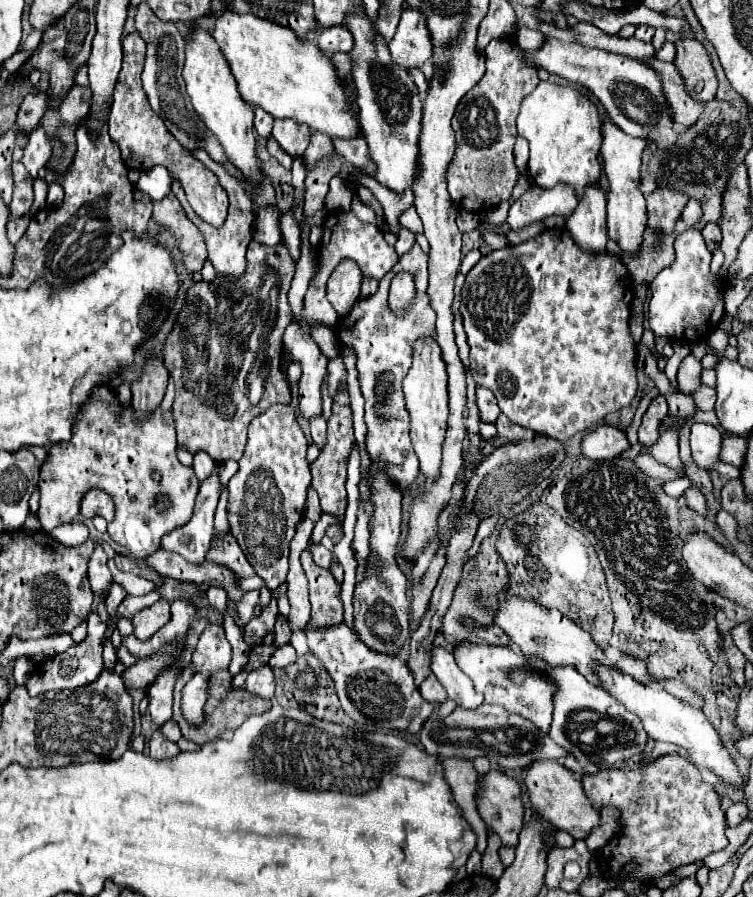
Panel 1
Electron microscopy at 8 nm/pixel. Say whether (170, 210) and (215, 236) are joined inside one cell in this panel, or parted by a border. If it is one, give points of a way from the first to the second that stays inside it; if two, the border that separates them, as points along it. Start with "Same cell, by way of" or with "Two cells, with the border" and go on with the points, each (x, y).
Two cells, with the border (172, 192), (185, 210), (186, 216), (197, 226), (197, 229), (205, 238), (208, 258)

